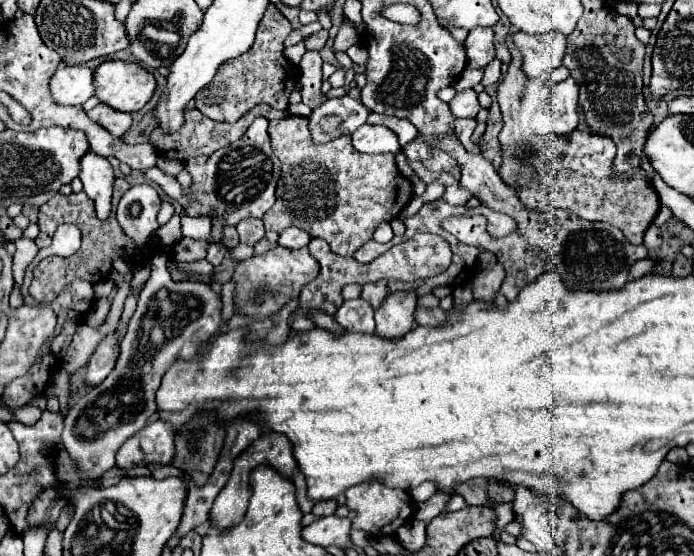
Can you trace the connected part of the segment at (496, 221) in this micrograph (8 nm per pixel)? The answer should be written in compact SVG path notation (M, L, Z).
M478 206L476 214L486 216L486 220L488 220L488 232L502 232L502 236L508 236L516 228L516 222L510 216L492 212L492 210L484 208L484 206Z

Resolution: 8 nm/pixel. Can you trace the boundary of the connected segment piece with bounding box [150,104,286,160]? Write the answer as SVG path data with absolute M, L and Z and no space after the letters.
M260 104L260 106L254 108L252 112L244 114L238 122L226 124L226 122L214 122L214 120L210 120L208 116L204 116L202 112L198 112L198 110L186 110L186 122L182 124L182 128L180 128L178 132L166 134L166 132L162 132L160 128L154 128L154 132L150 134L150 142L158 148L160 154L164 154L166 158L176 158L176 160L186 160L186 158L196 156L196 154L212 154L214 150L224 148L224 146L228 146L230 142L236 142L238 138L242 138L244 130L252 124L252 120L254 120L256 116L264 116L264 118L272 120L272 118L284 118L286 114L280 112L280 110L274 110L274 108L268 106L268 104Z

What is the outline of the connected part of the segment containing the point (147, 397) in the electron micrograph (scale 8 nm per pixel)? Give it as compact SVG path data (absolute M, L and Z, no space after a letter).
M160 254L160 256L152 258L152 274L140 294L138 308L130 320L130 326L128 326L128 332L126 332L122 344L120 344L120 354L118 354L114 370L108 374L108 378L102 384L88 390L82 398L78 398L78 402L74 406L68 408L62 442L86 478L96 478L96 476L104 474L106 470L110 470L114 466L114 456L116 456L118 448L128 438L132 438L132 434L136 434L138 430L148 426L150 418L158 412L156 390L162 382L162 376L176 362L180 362L180 360L190 362L196 356L196 352L200 350L200 346L220 328L220 324L222 324L220 306L222 306L220 298L212 292L212 288L208 284L198 282L198 280L174 282L170 278L170 272L166 270L166 256Z

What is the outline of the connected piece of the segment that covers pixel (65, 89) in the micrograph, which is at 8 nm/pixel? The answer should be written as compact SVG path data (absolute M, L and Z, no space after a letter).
M84 64L64 66L56 70L56 74L50 80L52 98L58 104L66 104L66 106L84 104L94 94L92 74L94 72Z

